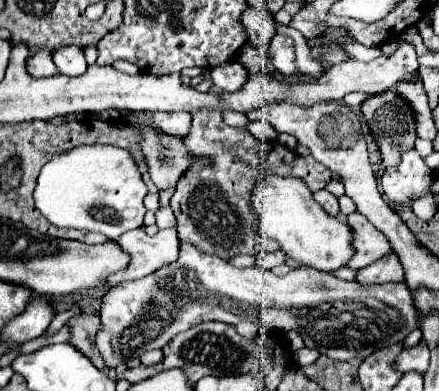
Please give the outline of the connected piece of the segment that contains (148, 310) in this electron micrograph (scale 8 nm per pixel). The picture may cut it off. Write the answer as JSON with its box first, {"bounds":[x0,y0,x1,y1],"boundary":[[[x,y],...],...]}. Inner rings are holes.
{"bounds":[96,242,418,370],"boundary":[[[182,242],[180,258],[158,272],[132,280],[118,288],[112,288],[100,310],[102,328],[96,334],[96,346],[102,358],[108,358],[108,370],[126,364],[130,358],[138,358],[148,350],[164,348],[172,336],[192,328],[194,324],[218,320],[228,324],[238,324],[250,320],[268,328],[278,330],[298,330],[308,348],[316,348],[320,354],[332,360],[364,360],[372,352],[404,340],[418,326],[418,312],[412,304],[412,292],[404,282],[398,284],[356,284],[356,280],[346,282],[334,274],[324,274],[310,268],[296,268],[286,276],[274,276],[270,270],[262,268],[238,268],[228,260],[218,256],[208,256],[198,252],[192,244]]]}

